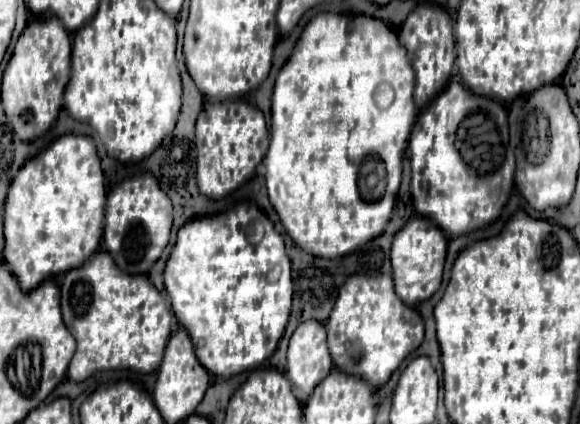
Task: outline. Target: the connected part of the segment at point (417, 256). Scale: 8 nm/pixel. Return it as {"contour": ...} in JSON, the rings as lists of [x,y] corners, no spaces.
{"contour":[[[413,217],[407,225],[395,235],[391,247],[391,265],[393,265],[393,283],[395,293],[409,307],[427,301],[439,287],[443,279],[443,265],[447,253],[445,233],[427,217]]]}

